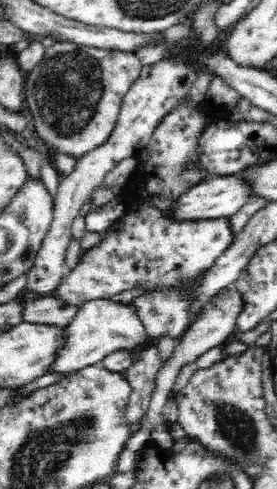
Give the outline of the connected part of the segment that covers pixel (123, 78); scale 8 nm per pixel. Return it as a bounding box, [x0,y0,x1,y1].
[25,40,142,160]

